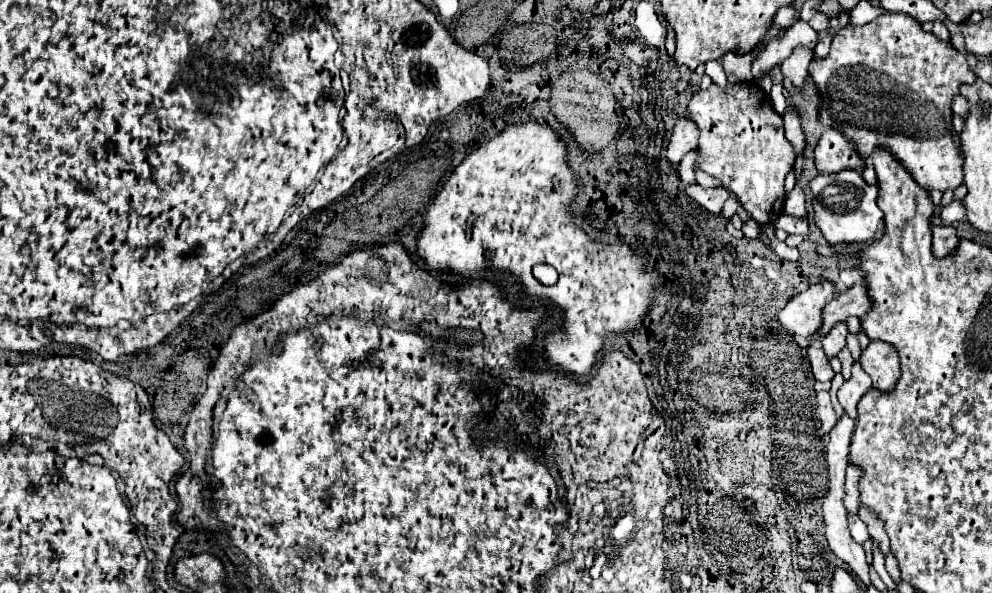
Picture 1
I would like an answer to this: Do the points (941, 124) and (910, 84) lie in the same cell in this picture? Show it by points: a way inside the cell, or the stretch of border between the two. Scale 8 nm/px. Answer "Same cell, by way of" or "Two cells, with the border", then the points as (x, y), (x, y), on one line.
Same cell, by way of (926, 105)

